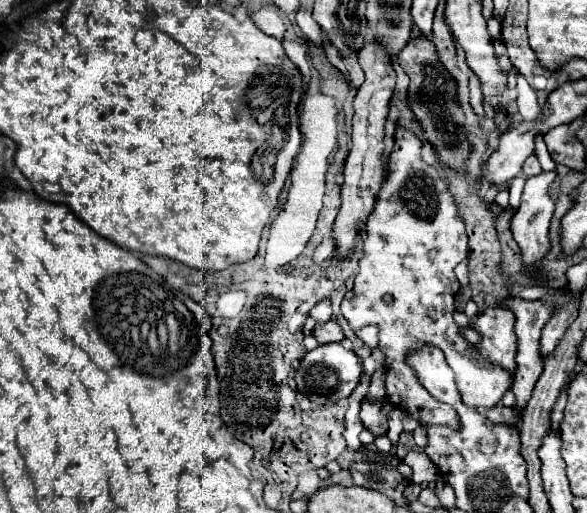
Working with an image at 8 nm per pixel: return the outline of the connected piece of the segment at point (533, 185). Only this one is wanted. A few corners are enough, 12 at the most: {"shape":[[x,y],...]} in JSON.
{"shape":[[555,171],[529,177],[511,233],[527,273],[551,247]]}

